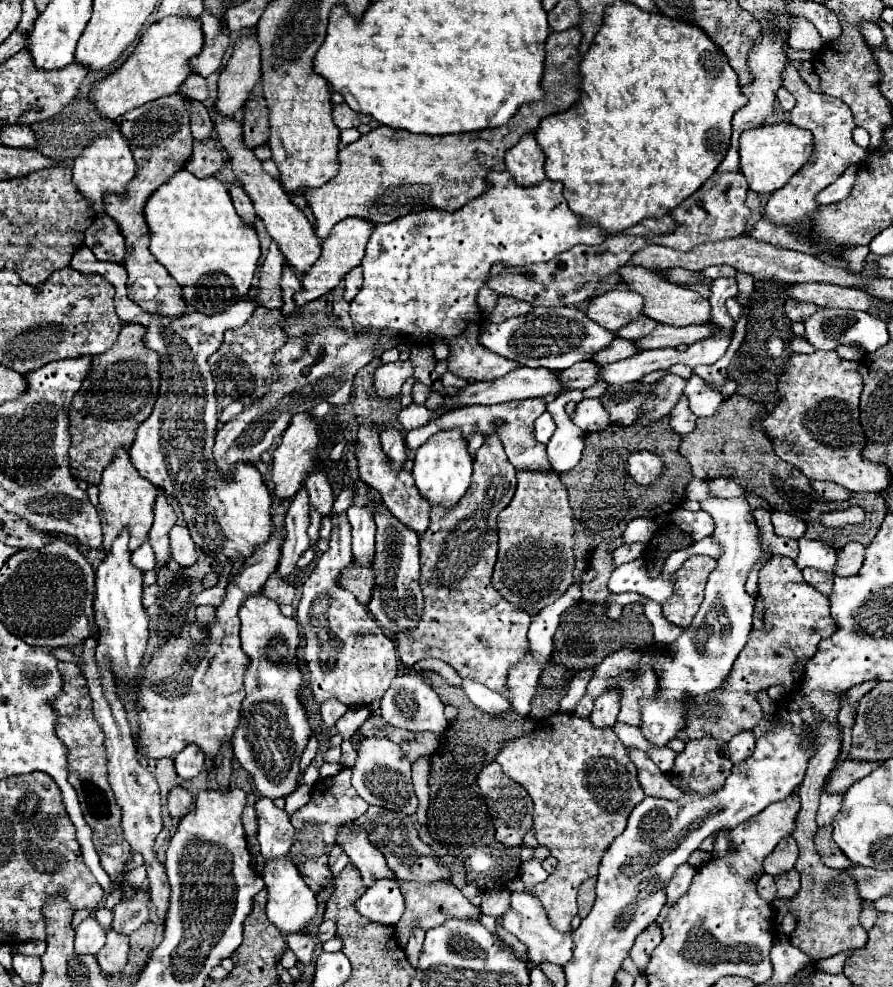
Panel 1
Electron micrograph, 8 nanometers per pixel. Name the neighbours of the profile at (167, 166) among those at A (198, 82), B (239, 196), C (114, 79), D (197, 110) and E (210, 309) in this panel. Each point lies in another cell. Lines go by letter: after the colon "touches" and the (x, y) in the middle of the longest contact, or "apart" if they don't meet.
A: touches (183, 95)
B: apart
C: touches (146, 103)
D: touches (190, 121)
E: touches (149, 238)

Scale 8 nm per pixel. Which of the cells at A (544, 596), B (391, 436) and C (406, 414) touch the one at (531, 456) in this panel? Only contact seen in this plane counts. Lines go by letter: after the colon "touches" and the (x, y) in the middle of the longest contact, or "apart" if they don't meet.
A: touches (536, 471)
B: touches (404, 442)
C: touches (420, 426)

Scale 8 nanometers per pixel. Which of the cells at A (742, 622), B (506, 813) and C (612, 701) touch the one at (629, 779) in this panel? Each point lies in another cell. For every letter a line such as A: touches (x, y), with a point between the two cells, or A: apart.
A: touches (619, 737)
B: touches (523, 787)
C: touches (598, 727)

